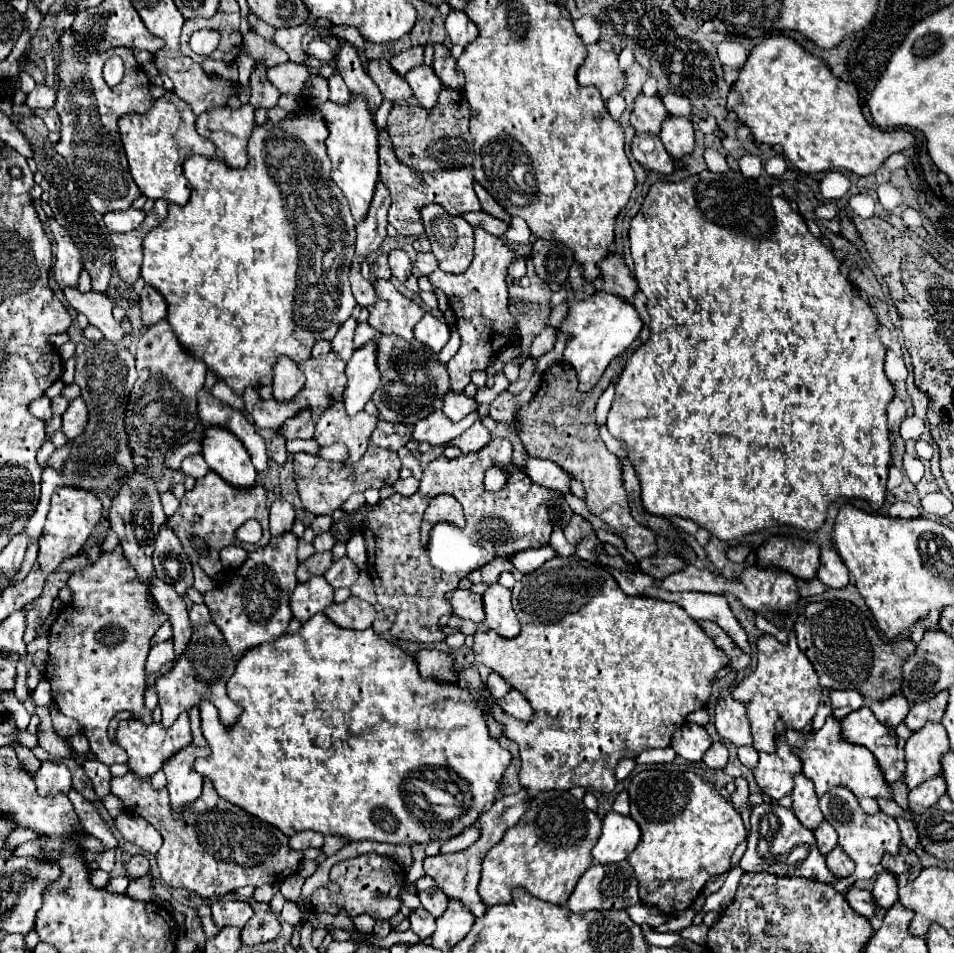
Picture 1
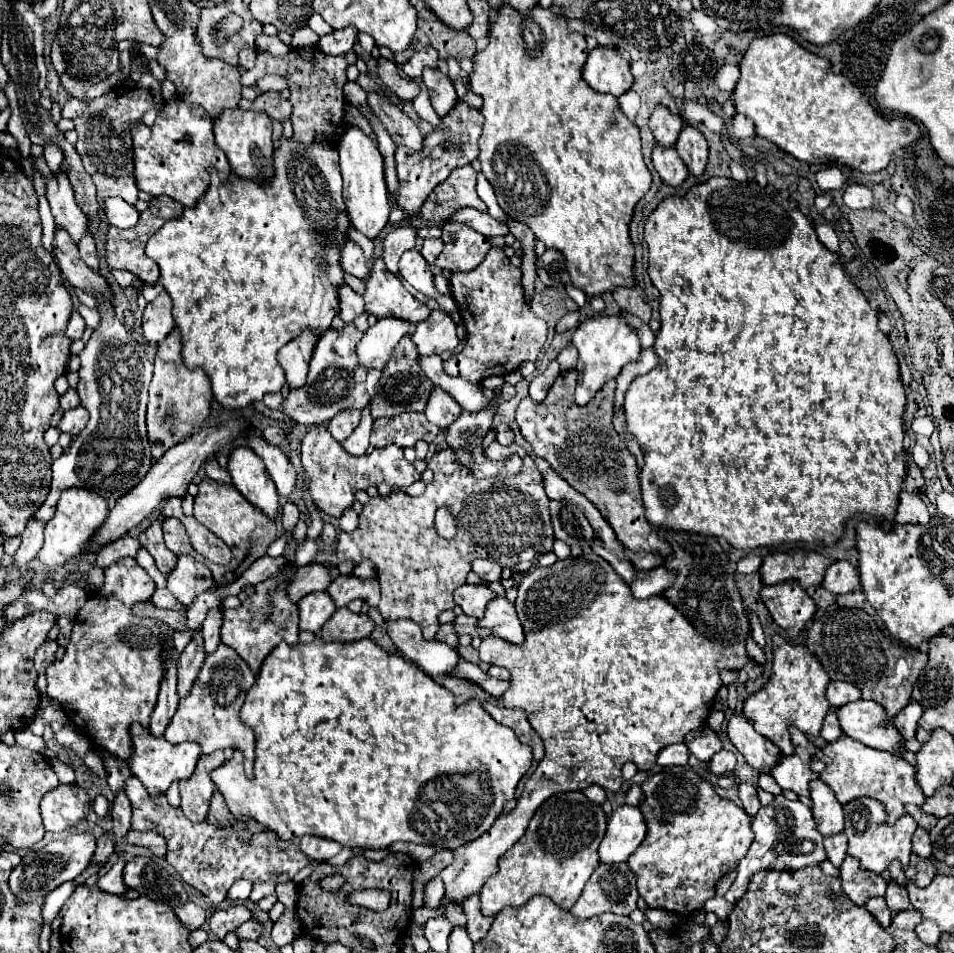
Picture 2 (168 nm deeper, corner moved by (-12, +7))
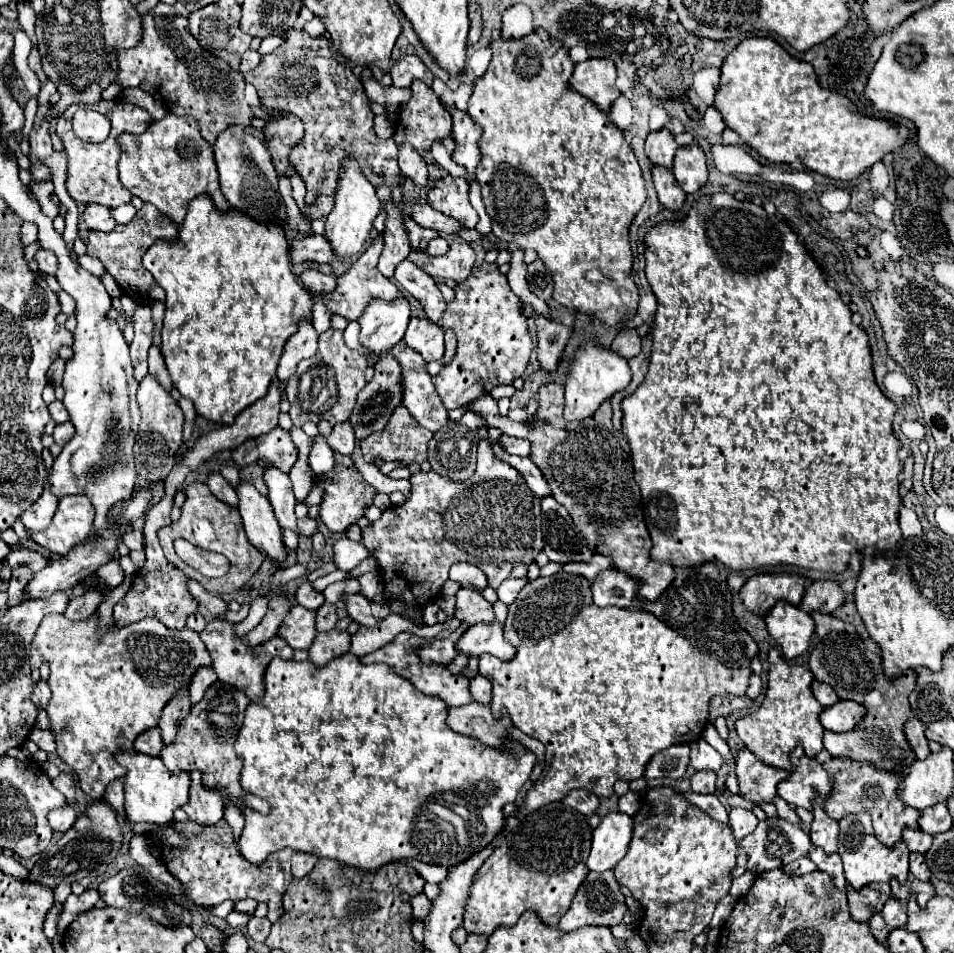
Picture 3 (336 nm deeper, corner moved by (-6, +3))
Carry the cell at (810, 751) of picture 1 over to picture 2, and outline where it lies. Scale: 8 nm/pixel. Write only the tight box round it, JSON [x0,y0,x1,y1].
[810,735,924,823]

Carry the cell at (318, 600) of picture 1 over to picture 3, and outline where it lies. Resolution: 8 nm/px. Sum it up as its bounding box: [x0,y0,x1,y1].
[278,605,316,649]

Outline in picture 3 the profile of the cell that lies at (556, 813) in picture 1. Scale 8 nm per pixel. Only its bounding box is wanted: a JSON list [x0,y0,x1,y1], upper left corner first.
[464,803,590,935]

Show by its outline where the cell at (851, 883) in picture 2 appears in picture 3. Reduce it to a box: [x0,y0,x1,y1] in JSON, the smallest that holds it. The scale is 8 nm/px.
[848,883,890,923]

